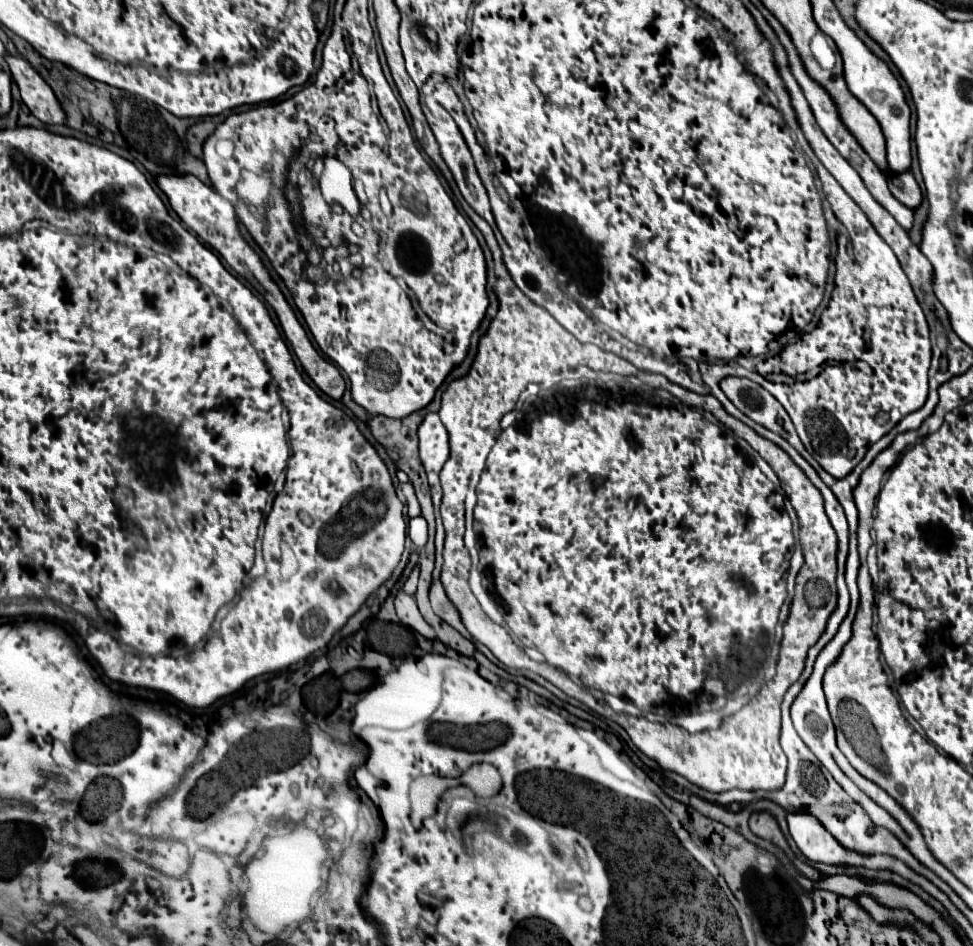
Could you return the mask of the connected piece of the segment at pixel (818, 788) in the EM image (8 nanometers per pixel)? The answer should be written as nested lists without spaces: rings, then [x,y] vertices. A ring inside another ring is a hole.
[[[827,634],[819,638],[819,642],[815,644],[815,648],[811,650],[811,654],[807,656],[807,662],[805,662],[805,670],[803,674],[799,676],[799,680],[787,690],[785,694],[785,700],[781,704],[781,712],[783,712],[783,728],[781,728],[781,748],[783,752],[787,754],[789,758],[789,768],[787,768],[787,782],[783,788],[779,790],[773,790],[773,792],[763,792],[763,790],[729,790],[729,792],[721,792],[721,794],[713,794],[713,792],[707,792],[707,790],[701,790],[697,788],[695,784],[689,784],[689,790],[709,802],[715,802],[715,804],[731,804],[731,802],[741,802],[741,804],[749,804],[751,800],[761,800],[761,798],[767,798],[767,800],[773,800],[777,802],[779,806],[783,806],[787,812],[809,812],[813,814],[815,818],[821,820],[821,824],[831,830],[831,834],[849,850],[857,850],[857,852],[863,852],[863,854],[891,854],[899,860],[903,860],[907,866],[911,866],[915,872],[919,872],[921,876],[929,878],[935,886],[939,886],[941,890],[947,888],[947,884],[933,872],[933,870],[927,870],[927,866],[923,866],[921,862],[915,862],[915,858],[911,858],[911,852],[899,842],[899,838],[889,832],[887,828],[881,828],[881,826],[875,826],[873,820],[869,818],[869,814],[863,810],[861,804],[857,804],[837,782],[835,778],[821,766],[821,762],[813,756],[813,752],[803,746],[803,740],[797,736],[793,724],[791,724],[791,718],[789,718],[789,706],[791,702],[795,700],[795,696],[799,694],[799,690],[803,688],[803,684],[807,682],[811,670],[813,670],[813,662],[815,662],[815,654],[819,650],[819,646],[823,646],[827,640]]]

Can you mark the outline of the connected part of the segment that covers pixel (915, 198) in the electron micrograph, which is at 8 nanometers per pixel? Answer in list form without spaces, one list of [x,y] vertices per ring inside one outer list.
[[[907,170],[907,174],[891,174],[887,176],[889,180],[889,188],[891,188],[891,194],[903,202],[905,206],[909,206],[911,210],[915,210],[919,204],[921,204],[921,190],[913,178],[913,174]]]

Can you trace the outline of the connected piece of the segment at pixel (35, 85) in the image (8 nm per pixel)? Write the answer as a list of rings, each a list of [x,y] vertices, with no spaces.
[[[7,56],[13,80],[19,84],[21,98],[35,118],[43,124],[67,124],[67,114],[51,86],[19,56]]]

